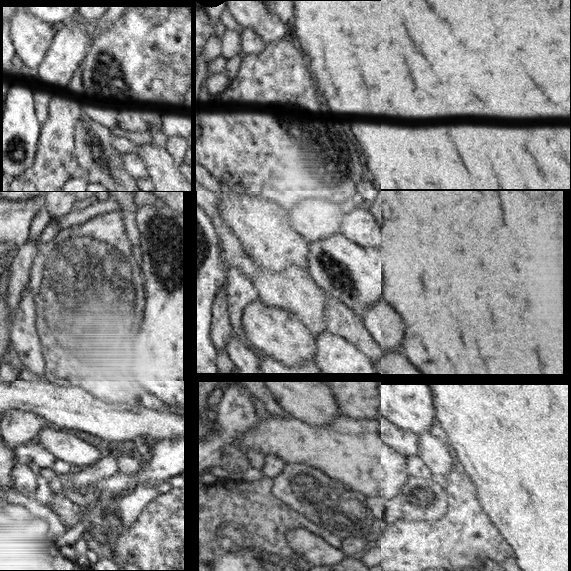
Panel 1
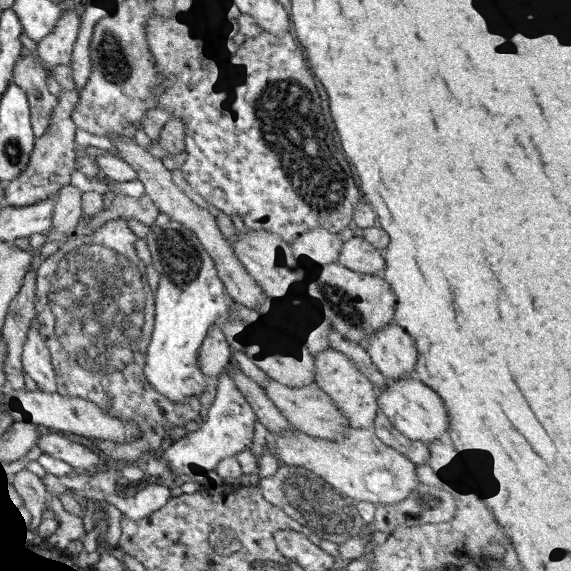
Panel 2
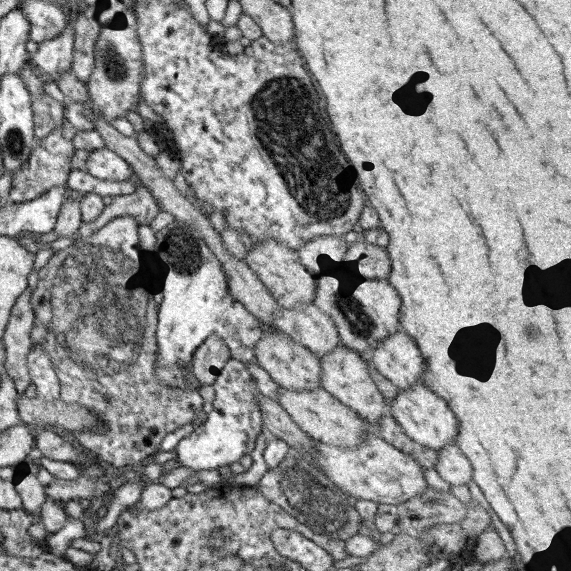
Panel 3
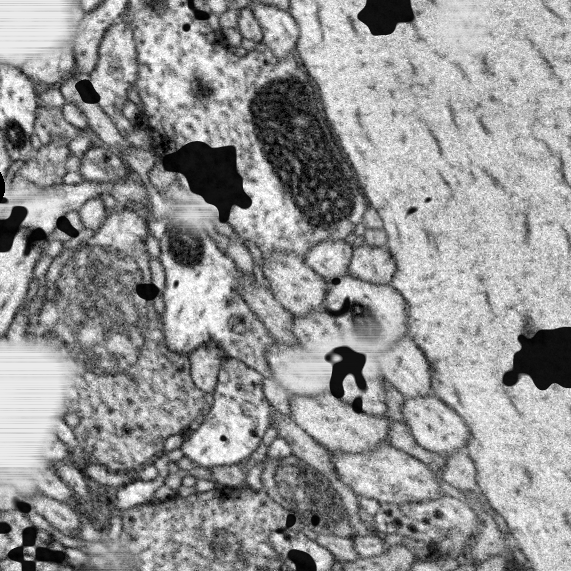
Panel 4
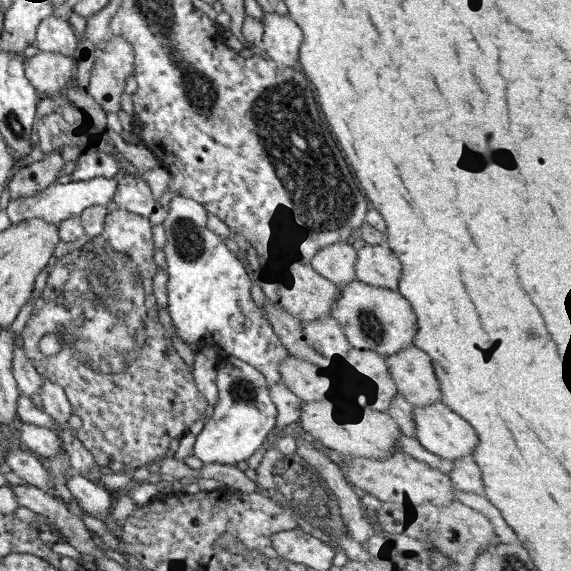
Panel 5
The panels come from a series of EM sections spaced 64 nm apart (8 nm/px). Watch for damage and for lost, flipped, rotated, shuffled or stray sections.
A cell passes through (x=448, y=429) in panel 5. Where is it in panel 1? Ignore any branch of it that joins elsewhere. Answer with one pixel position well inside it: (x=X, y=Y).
(x=396, y=391)

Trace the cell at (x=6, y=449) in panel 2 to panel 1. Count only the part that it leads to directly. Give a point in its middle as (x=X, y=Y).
(x=17, y=426)

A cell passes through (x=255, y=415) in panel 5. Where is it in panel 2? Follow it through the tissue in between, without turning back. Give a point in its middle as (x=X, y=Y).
(x=228, y=429)

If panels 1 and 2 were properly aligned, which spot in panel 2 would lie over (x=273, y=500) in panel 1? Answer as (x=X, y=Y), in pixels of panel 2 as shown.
(x=264, y=504)

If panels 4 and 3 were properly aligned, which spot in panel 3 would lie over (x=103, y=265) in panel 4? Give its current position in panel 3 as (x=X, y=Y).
(x=103, y=265)

